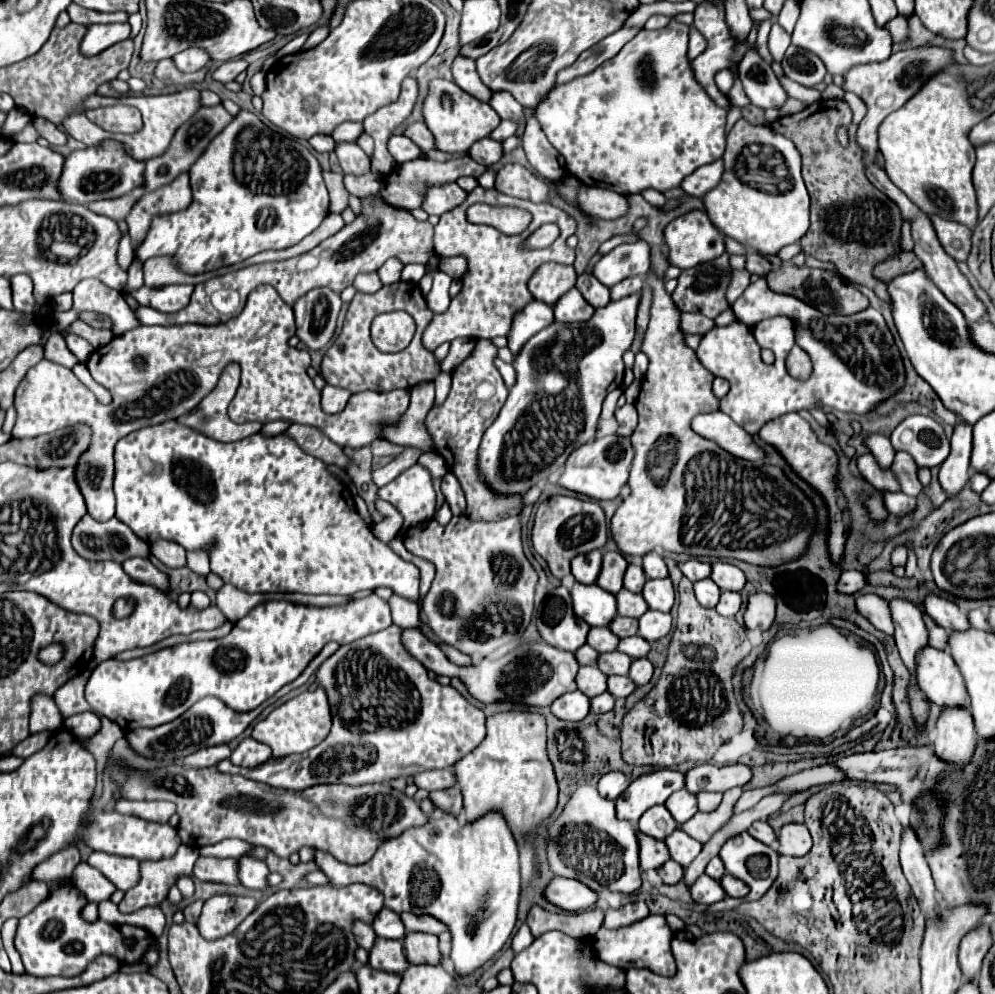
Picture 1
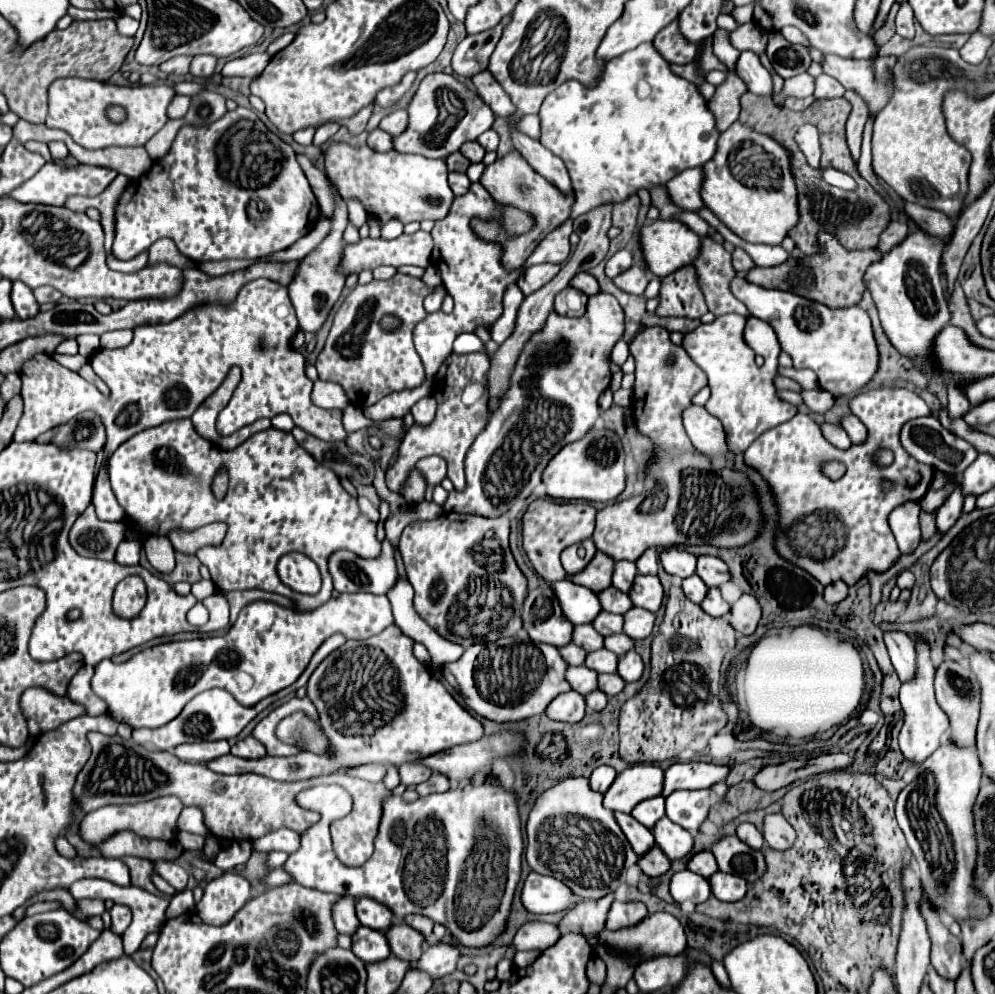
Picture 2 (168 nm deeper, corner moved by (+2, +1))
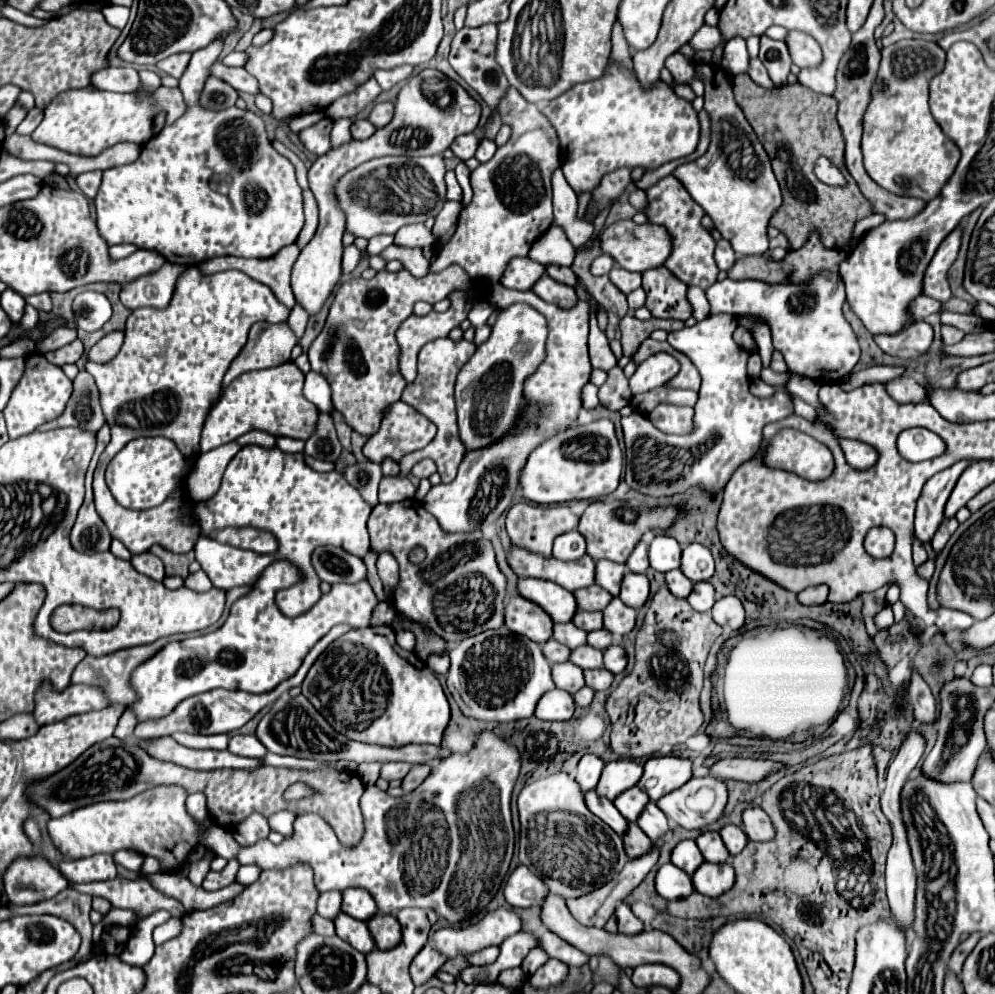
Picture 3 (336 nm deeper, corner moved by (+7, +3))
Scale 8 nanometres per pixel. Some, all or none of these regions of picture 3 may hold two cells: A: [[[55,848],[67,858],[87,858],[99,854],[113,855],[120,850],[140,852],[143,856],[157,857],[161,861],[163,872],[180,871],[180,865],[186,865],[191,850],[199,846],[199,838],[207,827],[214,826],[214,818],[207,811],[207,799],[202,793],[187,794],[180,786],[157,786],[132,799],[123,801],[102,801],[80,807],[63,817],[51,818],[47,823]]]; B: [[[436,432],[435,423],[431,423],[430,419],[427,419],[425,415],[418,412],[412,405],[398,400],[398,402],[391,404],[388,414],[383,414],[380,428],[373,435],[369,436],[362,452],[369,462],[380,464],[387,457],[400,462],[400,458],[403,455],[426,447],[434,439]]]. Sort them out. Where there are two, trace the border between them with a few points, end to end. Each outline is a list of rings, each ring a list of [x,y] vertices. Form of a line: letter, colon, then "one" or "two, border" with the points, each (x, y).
A: two, border (187, 794), (184, 802), (186, 811), (199, 821), (204, 820), (208, 815)
B: one

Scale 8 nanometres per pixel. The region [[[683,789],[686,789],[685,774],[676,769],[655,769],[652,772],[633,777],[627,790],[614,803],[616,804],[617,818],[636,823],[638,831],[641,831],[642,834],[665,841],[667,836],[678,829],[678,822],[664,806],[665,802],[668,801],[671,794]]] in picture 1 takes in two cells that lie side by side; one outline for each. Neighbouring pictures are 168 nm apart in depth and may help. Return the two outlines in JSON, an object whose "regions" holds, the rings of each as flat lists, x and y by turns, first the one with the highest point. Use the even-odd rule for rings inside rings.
{"regions":[[[655,769,633,777,627,790,614,803,617,818,637,824,649,808,665,805,671,794,683,789,686,789,685,774,676,769]],[[663,804,649,808,637,823,638,831,656,840,663,840,678,829,678,822]]]}

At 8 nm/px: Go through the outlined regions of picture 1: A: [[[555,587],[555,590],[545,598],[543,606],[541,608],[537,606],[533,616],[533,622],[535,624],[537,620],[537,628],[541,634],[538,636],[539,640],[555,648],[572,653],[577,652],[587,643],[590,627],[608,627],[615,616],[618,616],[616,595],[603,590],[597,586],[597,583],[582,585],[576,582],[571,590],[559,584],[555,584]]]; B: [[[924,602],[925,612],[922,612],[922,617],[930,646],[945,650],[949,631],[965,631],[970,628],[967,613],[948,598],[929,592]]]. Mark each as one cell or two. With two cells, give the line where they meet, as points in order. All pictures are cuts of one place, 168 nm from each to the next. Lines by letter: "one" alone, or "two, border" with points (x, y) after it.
A: two, border (570, 590), (573, 612), (589, 627)
B: two, border (925, 611), (938, 625), (948, 631)

